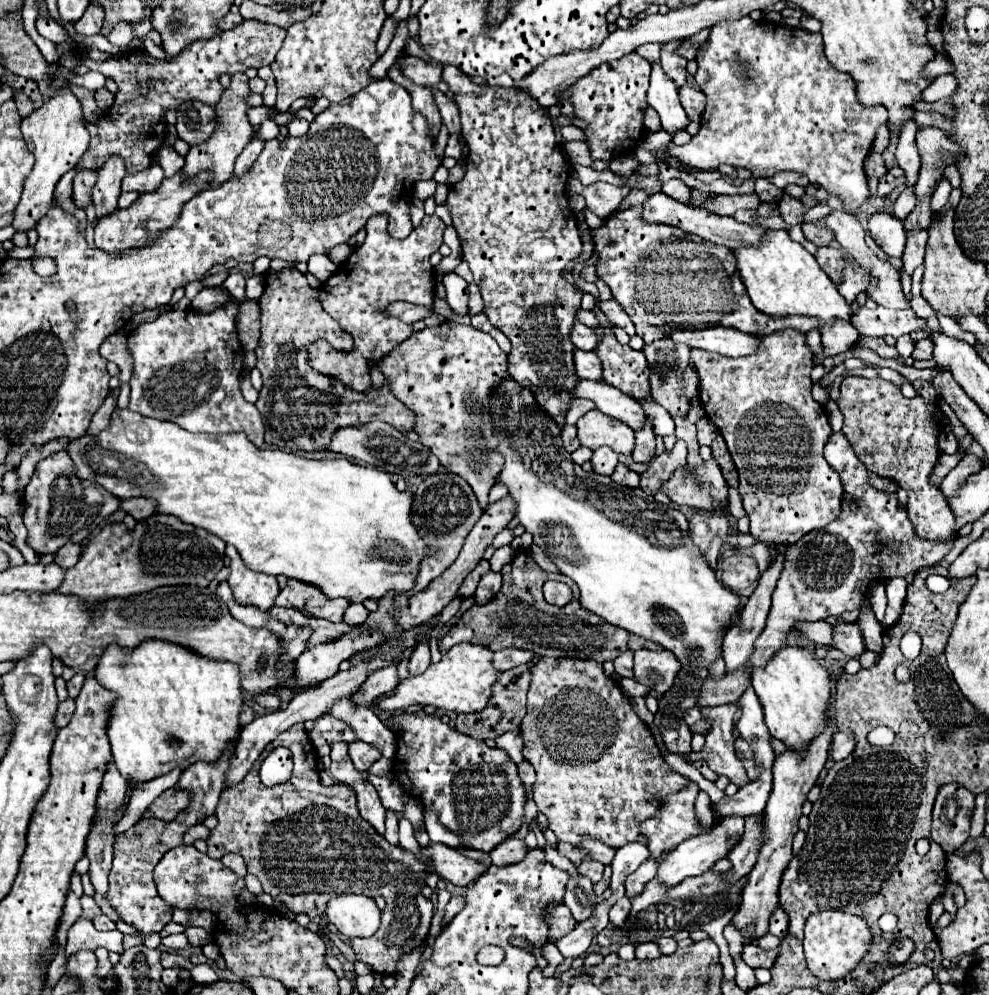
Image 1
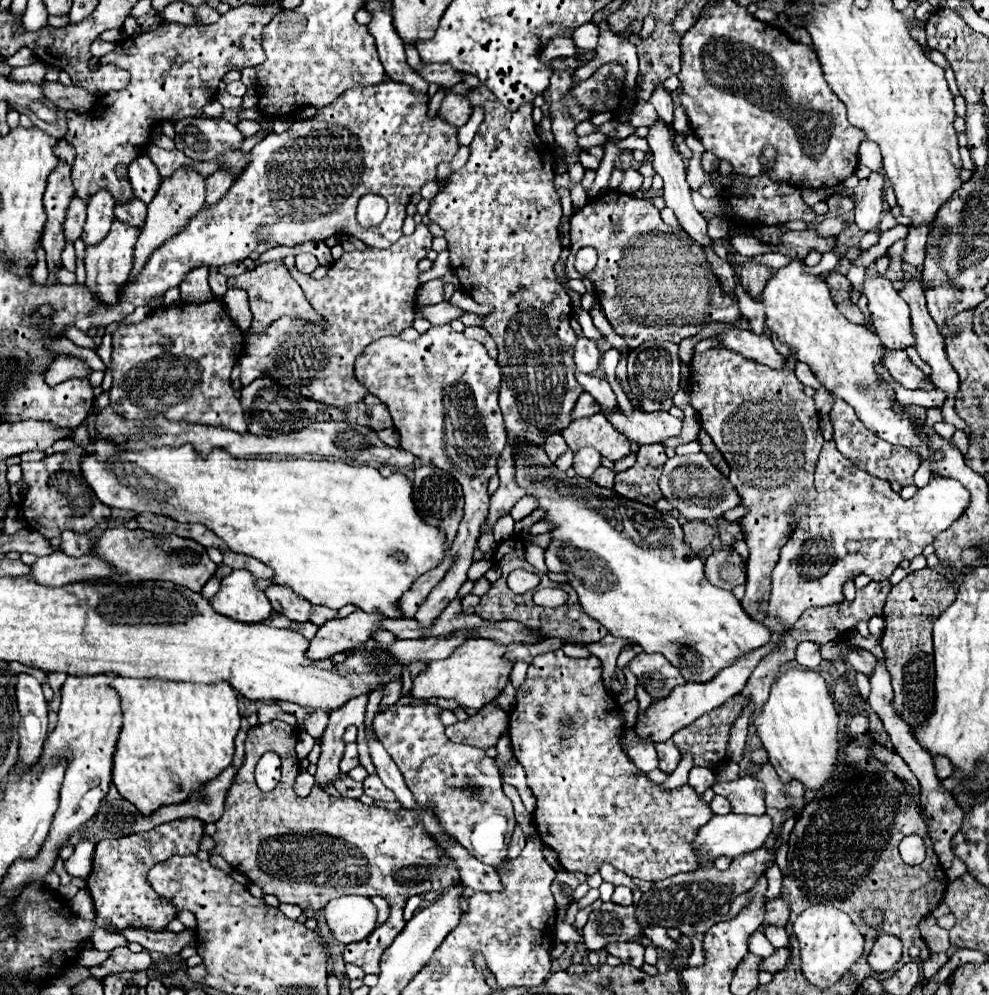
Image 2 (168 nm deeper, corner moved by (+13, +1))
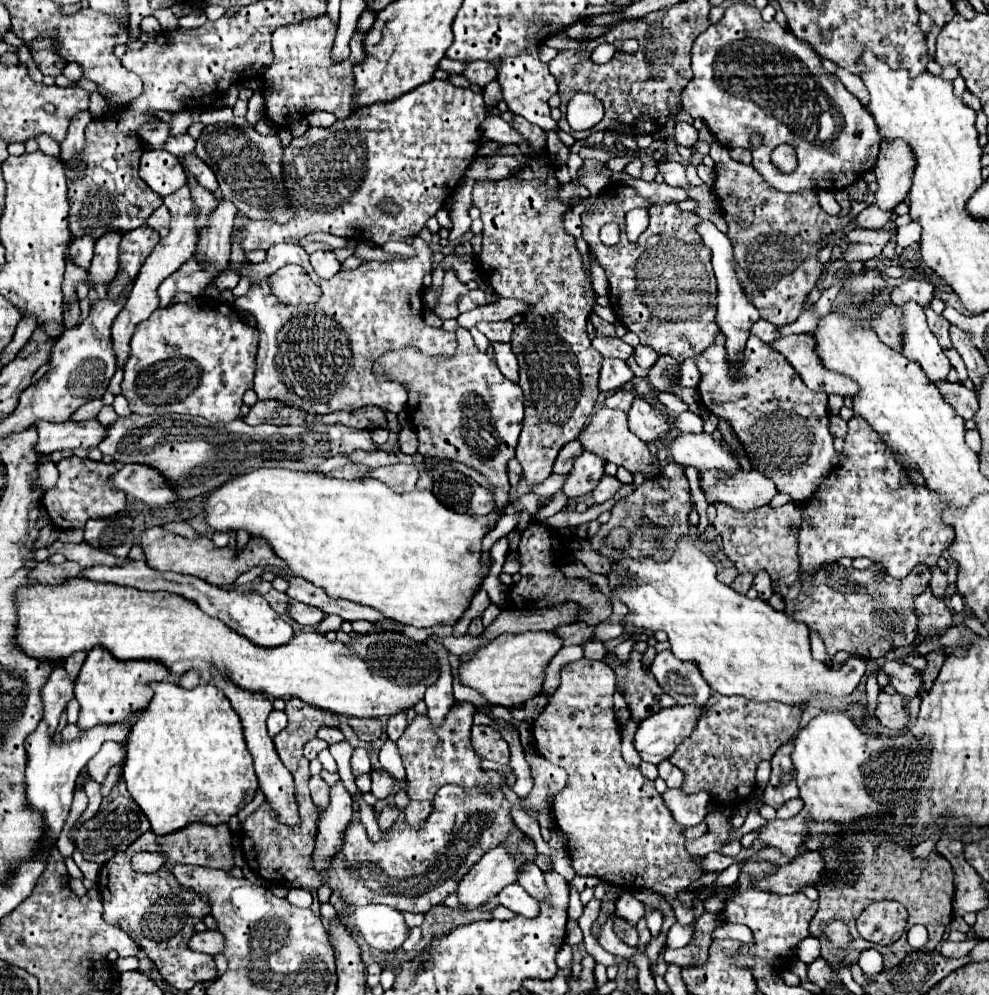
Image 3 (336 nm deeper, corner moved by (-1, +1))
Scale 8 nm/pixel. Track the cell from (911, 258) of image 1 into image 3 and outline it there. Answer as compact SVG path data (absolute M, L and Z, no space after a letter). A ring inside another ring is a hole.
M924 307L924 313L926 313L926 317L928 317L928 327L930 327L930 331L938 337L938 341L940 341L940 345L944 347L944 349L952 349L952 343L950 343L950 323L942 317L942 315L938 315L938 313L934 313L930 307Z

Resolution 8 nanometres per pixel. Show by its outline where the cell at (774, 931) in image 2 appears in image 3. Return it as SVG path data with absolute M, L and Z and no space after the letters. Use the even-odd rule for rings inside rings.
M806 937L806 939L802 939L802 943L798 943L796 955L798 955L800 961L804 961L804 963L812 963L812 961L820 955L820 941L814 939L814 937Z

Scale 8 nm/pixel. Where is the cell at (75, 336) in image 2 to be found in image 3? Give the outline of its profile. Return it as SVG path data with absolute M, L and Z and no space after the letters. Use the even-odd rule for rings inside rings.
M74 301L74 303L72 303L68 309L70 309L70 311L66 313L66 319L64 319L66 329L78 327L78 323L80 323L80 307L78 307L78 301Z

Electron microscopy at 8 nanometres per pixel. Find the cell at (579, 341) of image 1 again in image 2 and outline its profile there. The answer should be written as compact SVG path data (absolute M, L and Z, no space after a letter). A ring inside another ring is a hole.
M578 337L578 343L574 347L574 361L576 361L576 369L580 373L592 375L600 363L600 351L598 351L596 343L590 339Z

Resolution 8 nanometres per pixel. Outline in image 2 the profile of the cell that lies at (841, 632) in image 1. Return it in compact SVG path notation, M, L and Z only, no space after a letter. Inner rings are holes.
M854 649L854 651L850 651L850 653L846 655L846 663L852 665L854 671L864 673L866 677L872 675L872 671L874 671L872 667L876 665L874 661L876 661L876 657L874 657L870 651L864 651L864 649Z

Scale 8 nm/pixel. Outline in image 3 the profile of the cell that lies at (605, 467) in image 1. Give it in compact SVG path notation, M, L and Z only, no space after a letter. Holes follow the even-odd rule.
M584 451L574 461L570 477L568 477L566 485L564 485L564 493L574 499L578 495L594 491L594 487L602 479L602 475L604 475L604 459L590 453L590 451Z

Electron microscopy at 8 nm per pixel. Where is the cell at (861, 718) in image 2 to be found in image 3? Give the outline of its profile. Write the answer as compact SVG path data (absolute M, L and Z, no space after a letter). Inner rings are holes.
M880 693L878 697L878 709L876 709L876 717L880 721L880 725L884 729L890 729L890 731L898 731L906 725L906 713L904 713L904 705L902 705L902 699L896 695L886 695L886 693Z

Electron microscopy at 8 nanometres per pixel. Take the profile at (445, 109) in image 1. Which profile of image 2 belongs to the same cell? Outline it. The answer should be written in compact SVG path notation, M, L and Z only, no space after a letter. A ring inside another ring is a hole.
M450 93L442 101L440 115L448 123L452 123L454 127L462 127L462 125L468 123L468 119L472 115L472 105L470 105L470 101L466 97L456 95L456 93Z

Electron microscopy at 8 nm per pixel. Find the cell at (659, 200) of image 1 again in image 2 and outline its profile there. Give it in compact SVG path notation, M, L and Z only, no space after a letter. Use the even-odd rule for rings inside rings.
M808 227L806 231L790 231L782 237L782 245L778 245L778 253L790 255L796 259L806 259L810 251L828 253L836 247L836 237L820 237L814 227Z

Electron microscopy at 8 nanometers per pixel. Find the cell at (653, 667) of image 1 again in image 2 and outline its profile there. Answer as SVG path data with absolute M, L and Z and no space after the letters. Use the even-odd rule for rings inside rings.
M660 653L636 655L630 661L630 669L652 699L664 699L674 691L674 687L686 683L680 671Z

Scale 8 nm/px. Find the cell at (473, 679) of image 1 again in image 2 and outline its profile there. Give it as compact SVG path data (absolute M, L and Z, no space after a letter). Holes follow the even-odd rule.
M468 639L464 647L458 647L448 659L432 661L424 673L414 679L410 697L412 699L430 699L430 697L444 697L454 699L464 707L482 709L484 705L492 703L506 687L514 661L504 659L506 645L496 643L492 639Z

